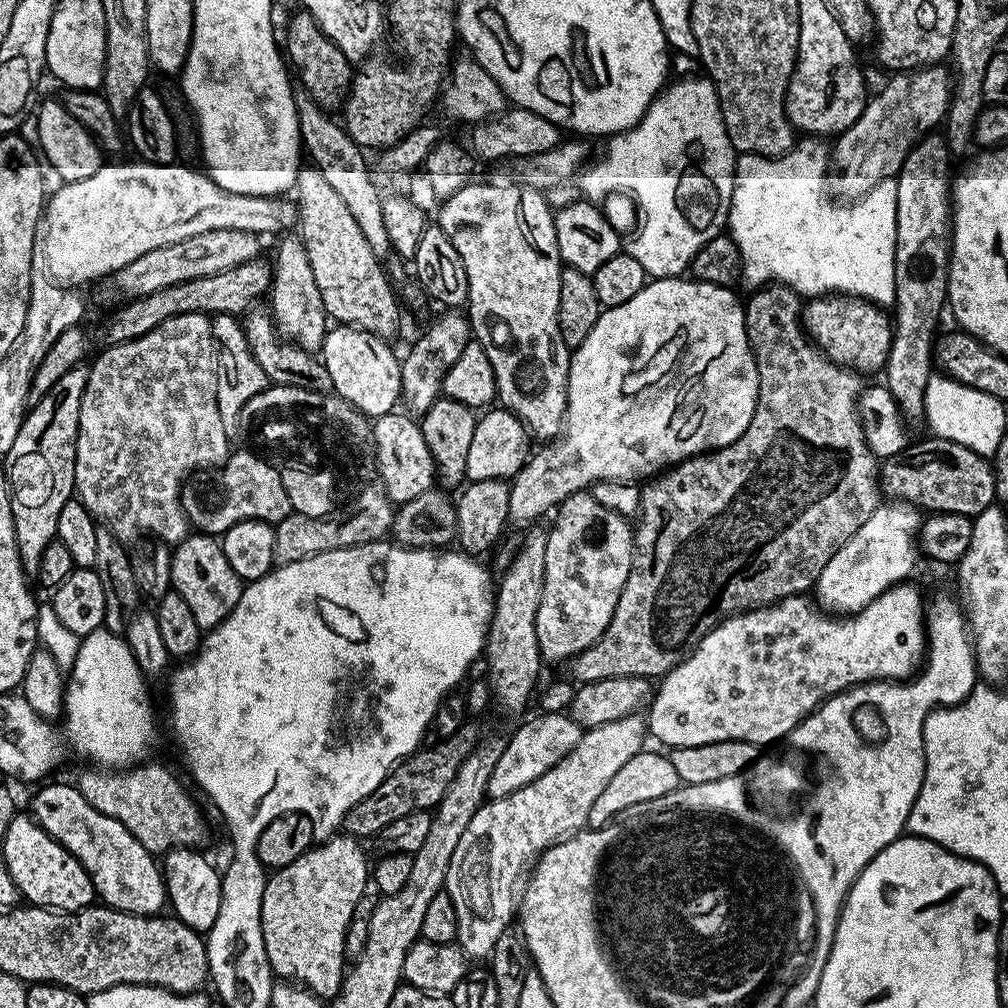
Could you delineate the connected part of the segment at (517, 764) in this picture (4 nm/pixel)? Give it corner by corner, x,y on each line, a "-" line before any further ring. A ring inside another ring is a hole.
545,712
528,720
516,733
507,737
502,758
498,758
493,772
490,773
488,796
493,801
514,794
514,790
522,790
530,782
542,778
546,770
554,767
559,760
566,758
574,746
578,746
582,735
579,724
573,722
571,715
564,712

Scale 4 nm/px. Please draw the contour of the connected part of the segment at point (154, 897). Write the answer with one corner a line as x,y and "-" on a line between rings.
47,784
40,786
45,788
37,790
36,797
32,800
30,815
42,830
46,830
46,834
53,836
83,866
92,883
93,893
99,899
101,896
104,899
101,901
107,907
115,908
118,912
128,912
131,916
155,916
163,913
163,908
166,908
166,889
157,857
148,852
146,846
142,846
142,842
138,842
138,838
134,838
134,834
130,834
130,830
122,826
122,822
94,810
94,806
90,806
86,798
82,798
79,787

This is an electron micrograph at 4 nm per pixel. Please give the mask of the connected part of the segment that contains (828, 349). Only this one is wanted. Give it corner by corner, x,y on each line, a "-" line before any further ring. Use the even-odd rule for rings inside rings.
829,294
809,299
802,308
802,324
811,341
836,364
861,374
885,367
892,349
894,324
883,307
859,296

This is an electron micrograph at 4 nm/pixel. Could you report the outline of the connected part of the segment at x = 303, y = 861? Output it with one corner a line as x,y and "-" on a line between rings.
332,834
325,844
319,844
267,877
260,925
273,973
299,982
315,996
331,998
340,991
346,975
344,939
354,906
370,884
370,860
368,864
355,836

